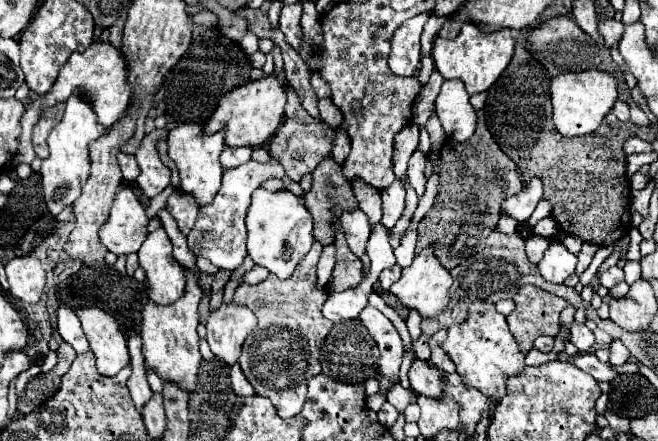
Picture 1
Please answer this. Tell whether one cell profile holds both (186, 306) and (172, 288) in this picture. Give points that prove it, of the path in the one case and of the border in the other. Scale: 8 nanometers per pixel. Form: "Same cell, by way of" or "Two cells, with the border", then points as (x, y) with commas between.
Two cells, with the border (149, 301), (157, 305), (170, 305), (173, 304), (176, 300), (179, 300), (184, 295), (187, 284), (185, 269)

